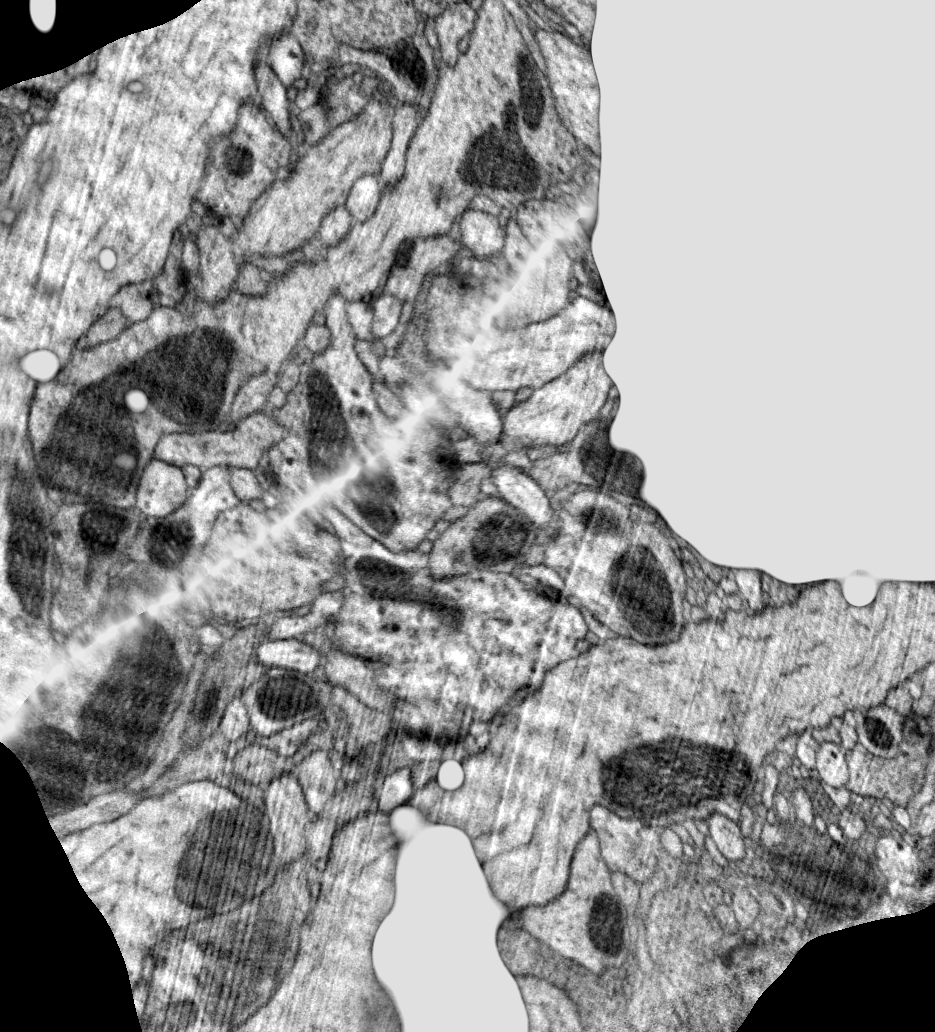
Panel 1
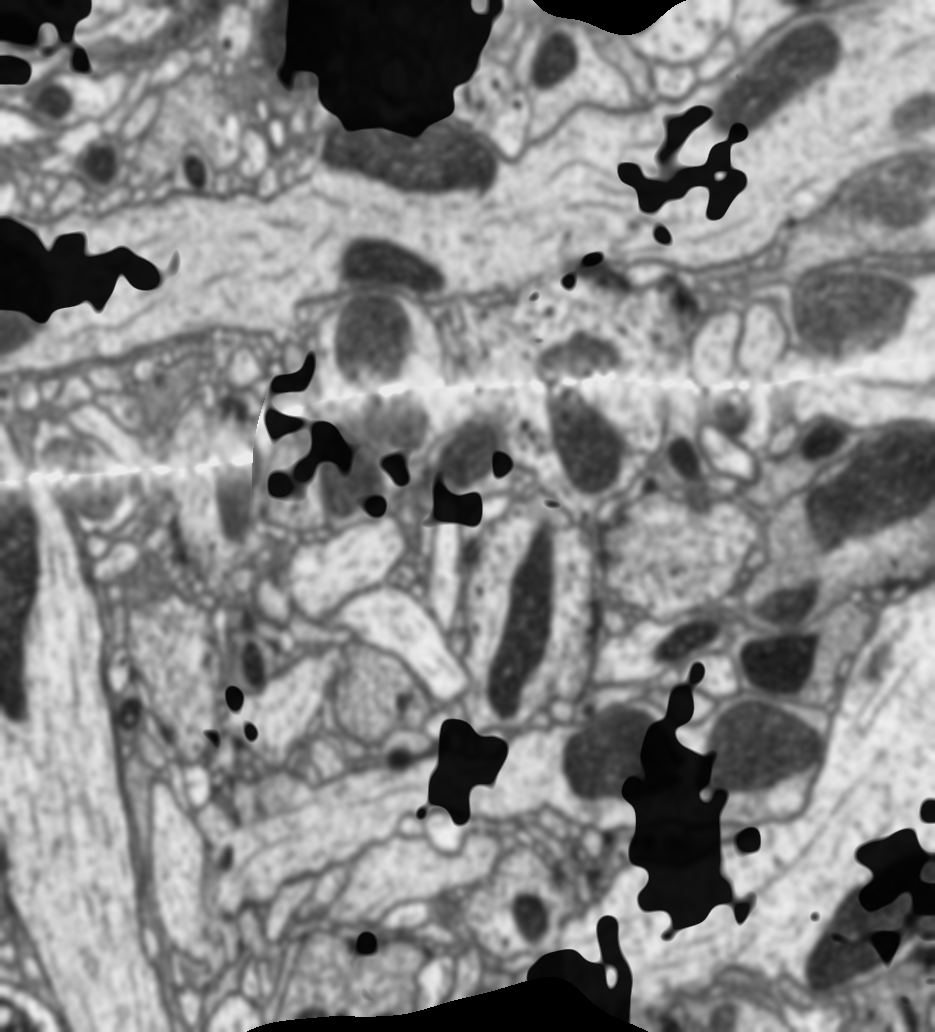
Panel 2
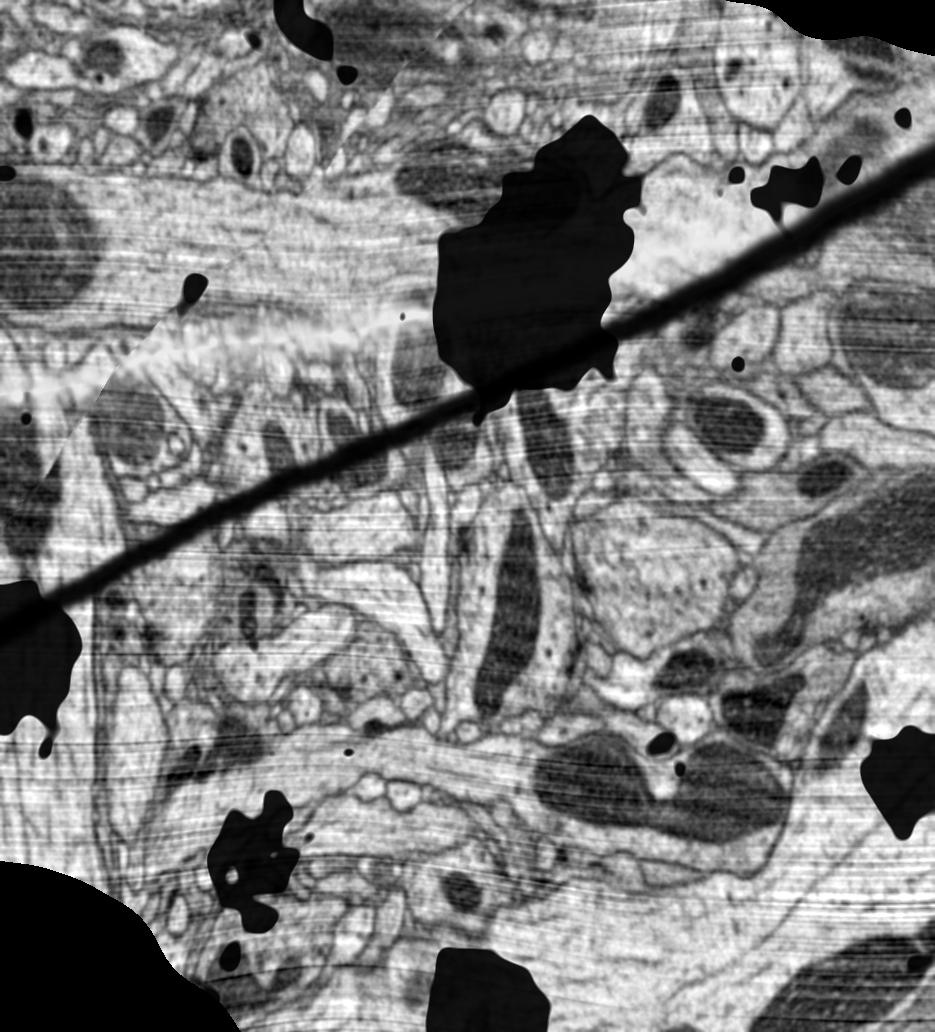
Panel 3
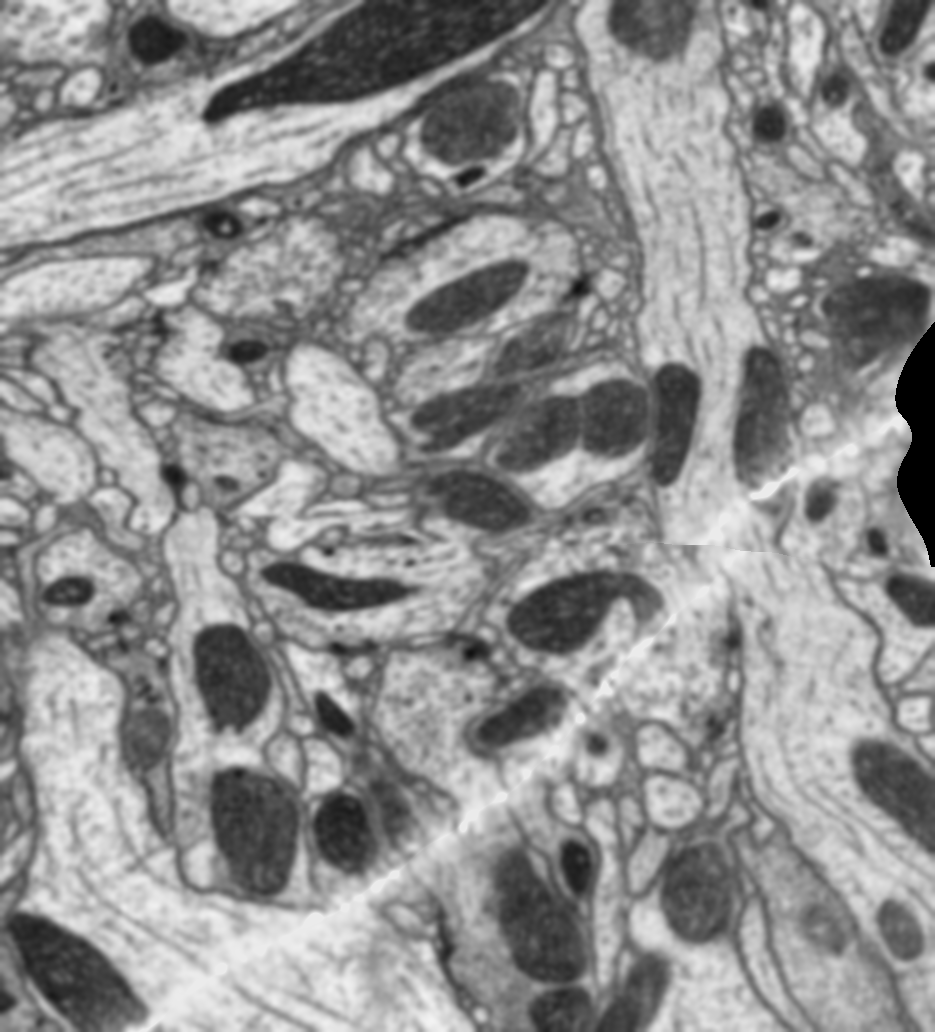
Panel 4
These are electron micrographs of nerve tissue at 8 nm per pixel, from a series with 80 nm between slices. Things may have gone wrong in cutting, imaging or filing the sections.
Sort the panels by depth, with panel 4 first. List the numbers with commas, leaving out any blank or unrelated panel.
4, 2, 3, 1

